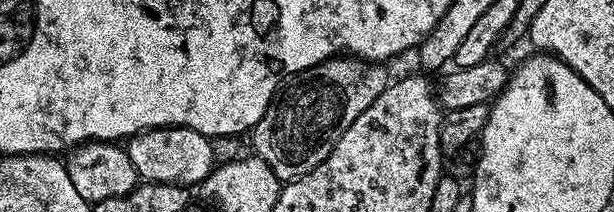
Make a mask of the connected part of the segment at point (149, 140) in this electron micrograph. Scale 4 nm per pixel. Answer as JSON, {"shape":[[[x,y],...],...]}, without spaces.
{"shape":[[[163,126],[159,130],[135,134],[128,139],[127,149],[138,179],[146,182],[174,182],[177,186],[193,188],[204,181],[215,167],[209,135],[195,132],[190,126]]]}

